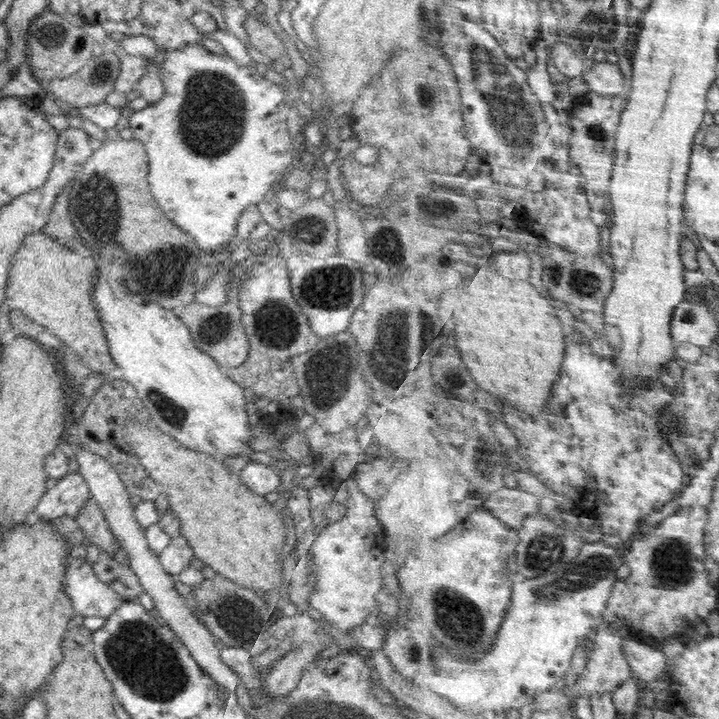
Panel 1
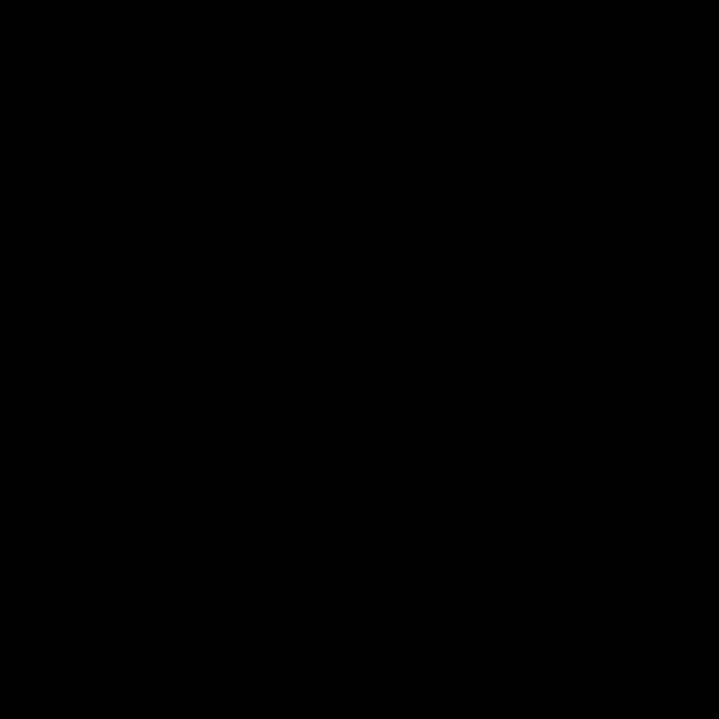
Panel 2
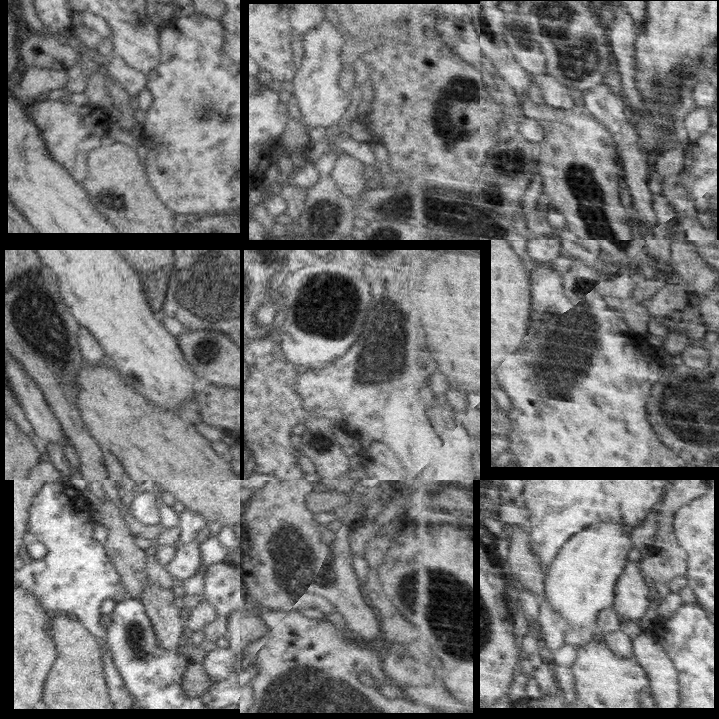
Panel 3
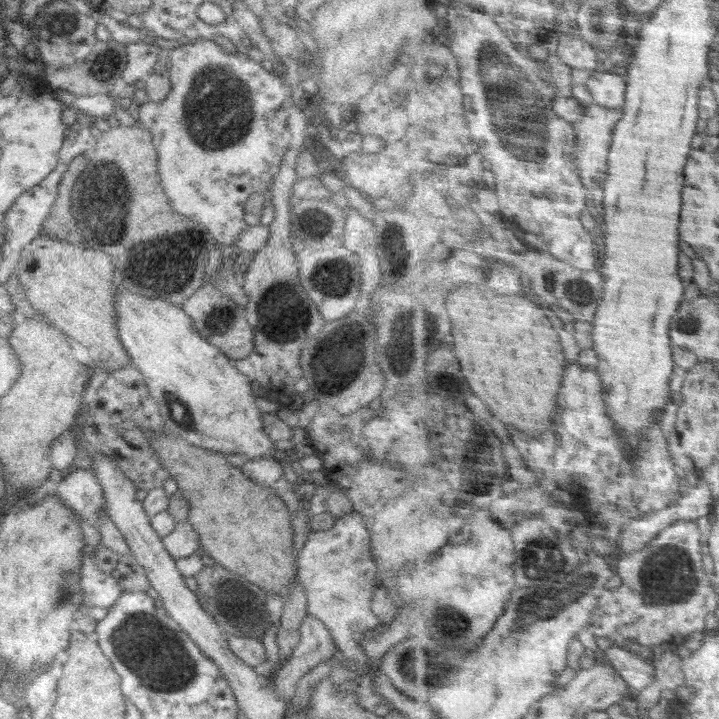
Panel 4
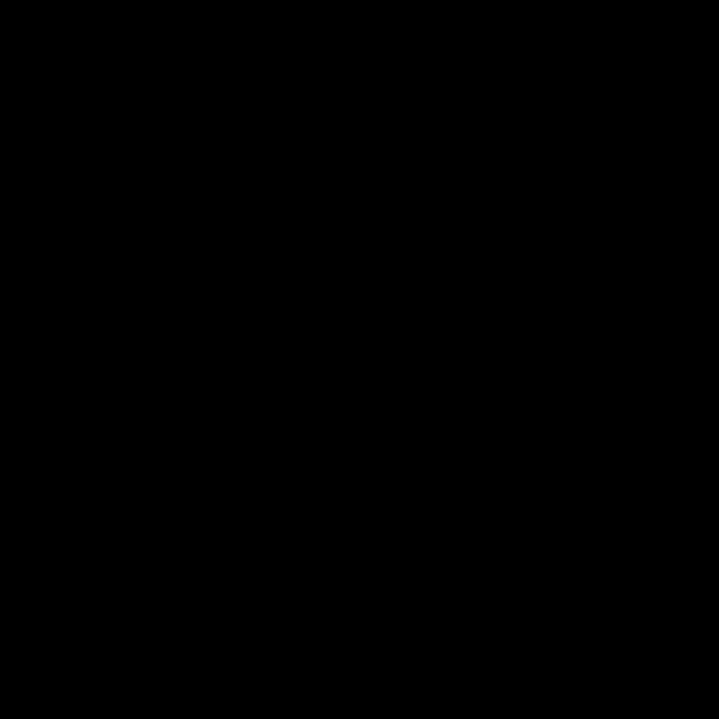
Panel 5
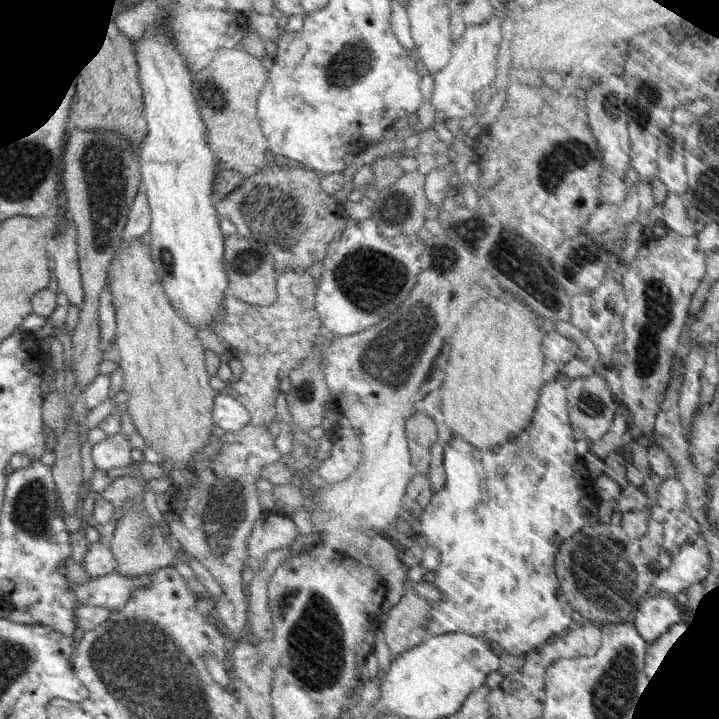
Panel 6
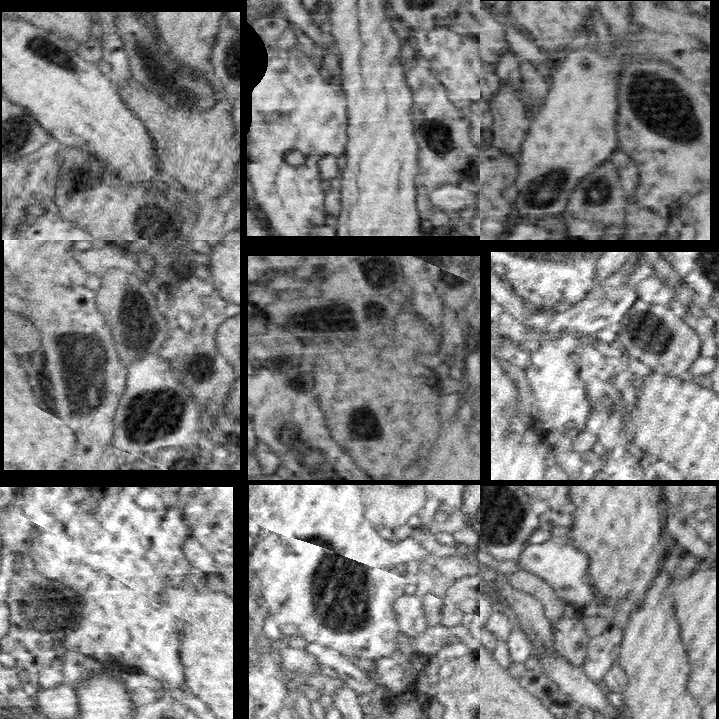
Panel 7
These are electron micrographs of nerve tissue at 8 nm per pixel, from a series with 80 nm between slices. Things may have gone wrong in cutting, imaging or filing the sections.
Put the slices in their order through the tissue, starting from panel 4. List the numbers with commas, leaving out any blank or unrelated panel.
4, 1, 7, 6, 3

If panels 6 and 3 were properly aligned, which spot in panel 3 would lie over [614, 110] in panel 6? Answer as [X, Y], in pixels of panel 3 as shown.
[468, 33]

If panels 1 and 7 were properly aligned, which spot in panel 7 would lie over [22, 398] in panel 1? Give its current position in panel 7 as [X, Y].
[186, 24]

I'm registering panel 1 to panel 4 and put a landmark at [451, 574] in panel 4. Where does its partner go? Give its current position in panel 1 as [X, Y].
[456, 564]

